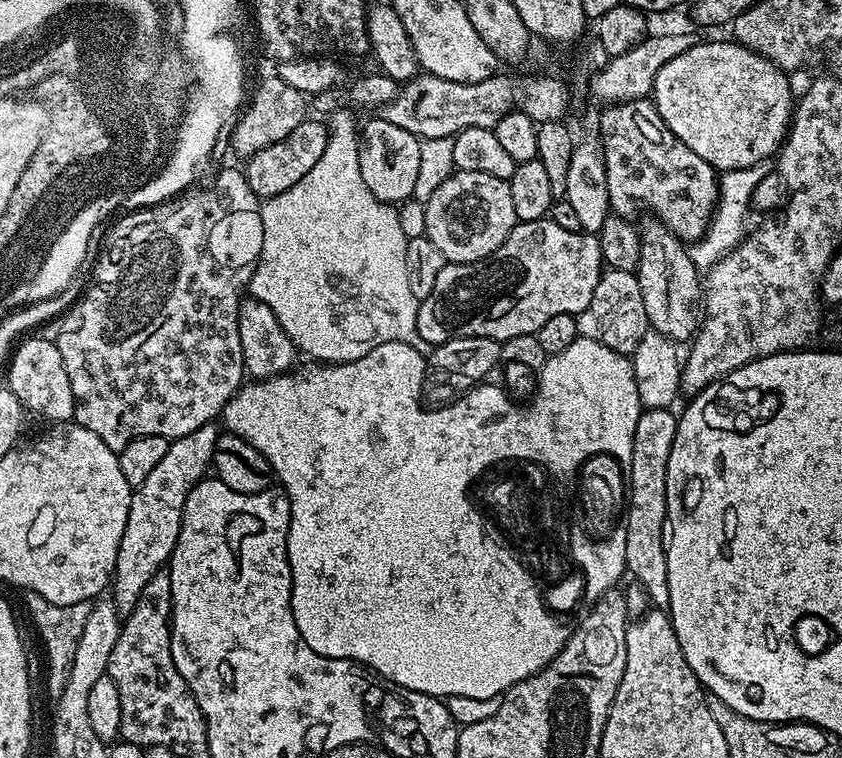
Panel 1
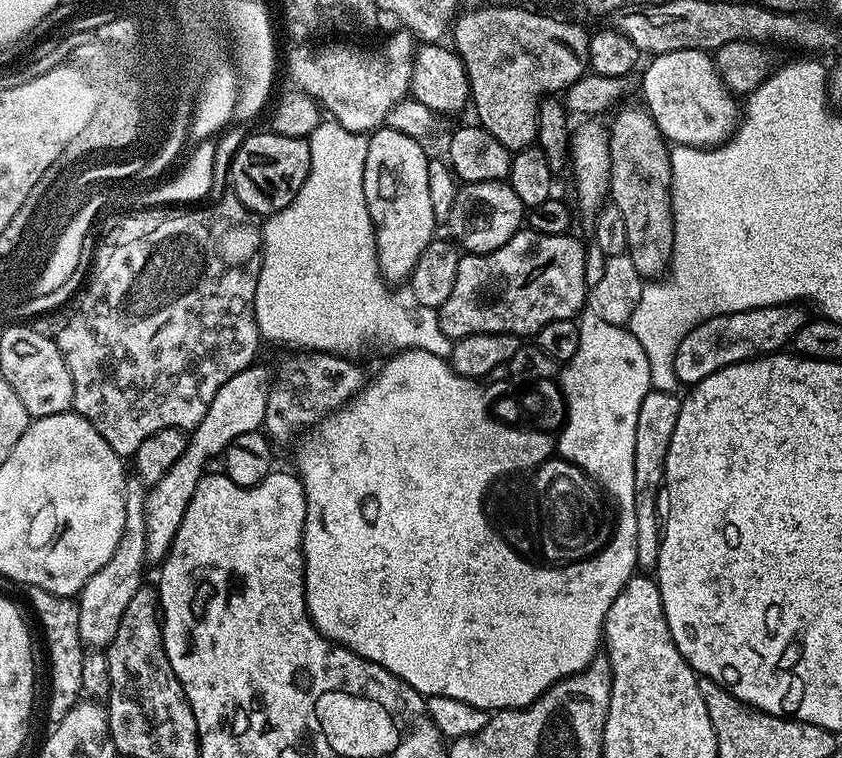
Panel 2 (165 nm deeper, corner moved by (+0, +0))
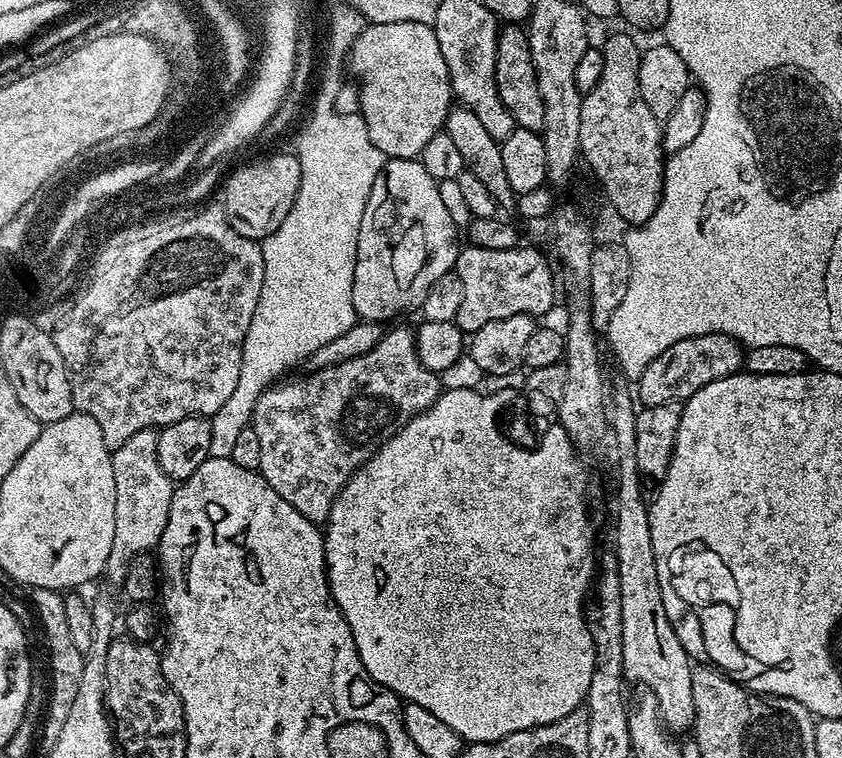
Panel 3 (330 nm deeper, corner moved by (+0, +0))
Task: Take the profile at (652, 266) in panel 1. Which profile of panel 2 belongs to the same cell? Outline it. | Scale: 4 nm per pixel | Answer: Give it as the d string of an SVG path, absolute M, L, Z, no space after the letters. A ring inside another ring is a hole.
M643 107L624 108L607 125L610 152L610 200L618 206L626 226L626 255L634 262L641 278L656 278L667 269L674 250L674 218L672 217L672 153L669 141L658 130L654 118Z

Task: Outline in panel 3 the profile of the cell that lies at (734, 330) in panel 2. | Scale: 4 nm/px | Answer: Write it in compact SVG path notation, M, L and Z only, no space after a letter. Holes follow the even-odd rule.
M707 332L694 338L682 338L674 342L674 346L662 350L662 354L654 358L654 362L644 367L644 373L638 381L639 403L644 406L658 406L671 400L688 400L695 392L702 390L702 386L741 371L744 354L745 349L740 341L733 340L726 332Z

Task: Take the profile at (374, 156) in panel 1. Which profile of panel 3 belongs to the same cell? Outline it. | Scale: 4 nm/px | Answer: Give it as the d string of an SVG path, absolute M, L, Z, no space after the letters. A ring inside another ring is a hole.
M385 159L378 178L370 190L366 210L362 214L362 226L358 230L358 250L354 266L352 301L357 317L364 322L385 322L395 312L407 308L419 309L430 286L442 278L442 274L453 271L456 266L456 234L458 227L450 218L445 203L439 194L438 181L420 165L419 159Z

